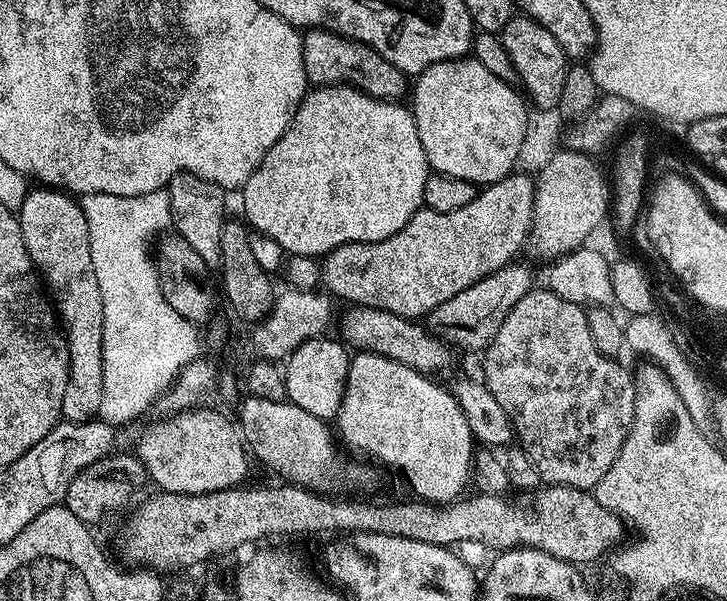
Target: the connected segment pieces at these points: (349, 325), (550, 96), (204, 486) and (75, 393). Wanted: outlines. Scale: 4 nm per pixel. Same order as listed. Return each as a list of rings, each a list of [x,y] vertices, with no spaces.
[[[361,304],[345,307],[344,317],[339,317],[339,335],[349,349],[362,352],[382,354],[386,358],[394,358],[394,362],[402,362],[402,366],[410,366],[425,374],[444,372],[452,364],[453,349],[445,340],[439,340],[434,333],[429,332],[423,323],[415,319],[390,314],[390,310],[367,308]]]
[[[516,14],[498,37],[510,56],[510,61],[513,62],[519,87],[526,93],[527,99],[537,109],[559,108],[562,86],[566,82],[570,61],[564,55],[562,46],[554,42],[550,30],[543,28],[537,20],[531,20],[523,14]]]
[[[201,406],[186,412],[177,412],[167,418],[157,419],[157,424],[152,424],[140,436],[140,451],[138,457],[142,466],[147,472],[147,479],[153,484],[157,484],[160,492],[173,492],[174,494],[206,494],[207,492],[217,492],[218,490],[226,490],[227,488],[239,488],[245,483],[244,479],[248,476],[248,460],[250,461],[250,453],[240,435],[239,427],[235,423],[232,424],[220,412],[211,412],[208,406]]]
[[[47,186],[33,187],[22,202],[18,210],[18,219],[20,229],[22,230],[22,242],[26,242],[26,250],[32,259],[32,267],[36,269],[55,311],[58,313],[59,323],[66,333],[68,341],[68,381],[66,382],[66,394],[62,398],[61,417],[69,424],[81,424],[87,420],[97,419],[100,415],[102,406],[102,350],[104,349],[104,319],[102,318],[102,290],[98,286],[98,278],[94,275],[94,262],[90,262],[90,230],[86,226],[86,214],[82,214],[79,199],[73,198],[69,193],[63,190],[57,190]]]

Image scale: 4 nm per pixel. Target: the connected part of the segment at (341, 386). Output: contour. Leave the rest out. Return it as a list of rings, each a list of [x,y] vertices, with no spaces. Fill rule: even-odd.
[[[317,338],[298,346],[283,365],[287,399],[302,406],[306,414],[314,414],[319,420],[331,421],[342,406],[344,391],[348,385],[350,352],[339,339]]]

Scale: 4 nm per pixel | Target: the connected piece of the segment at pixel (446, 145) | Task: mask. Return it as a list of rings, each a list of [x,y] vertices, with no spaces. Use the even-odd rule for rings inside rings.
[[[478,60],[434,62],[415,77],[410,107],[433,173],[487,186],[506,178],[517,167],[529,105],[511,83],[490,74]]]

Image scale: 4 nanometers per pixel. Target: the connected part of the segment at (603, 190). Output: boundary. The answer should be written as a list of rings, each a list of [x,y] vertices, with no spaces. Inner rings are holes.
[[[559,150],[535,177],[536,193],[532,211],[532,230],[526,239],[527,251],[536,256],[567,256],[581,247],[584,240],[610,212],[610,180],[600,169],[595,155]]]

